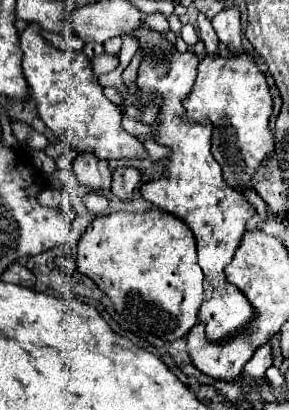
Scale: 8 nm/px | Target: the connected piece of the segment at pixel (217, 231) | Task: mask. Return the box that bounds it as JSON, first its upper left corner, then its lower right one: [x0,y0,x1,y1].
[127,22,253,342]

